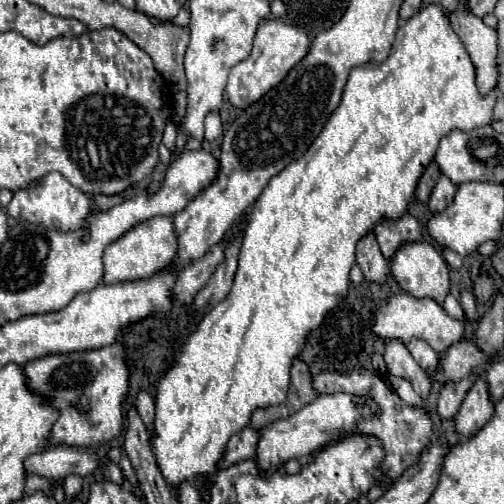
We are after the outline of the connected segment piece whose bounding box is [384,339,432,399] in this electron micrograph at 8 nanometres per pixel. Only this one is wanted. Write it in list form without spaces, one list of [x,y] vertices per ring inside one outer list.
[[[392,339],[392,341],[386,343],[384,361],[386,361],[388,373],[394,375],[394,377],[408,379],[422,399],[426,399],[430,395],[432,383],[428,379],[428,373],[420,369],[420,365],[412,359],[412,355],[408,353],[408,349],[406,349],[406,345],[402,341]]]

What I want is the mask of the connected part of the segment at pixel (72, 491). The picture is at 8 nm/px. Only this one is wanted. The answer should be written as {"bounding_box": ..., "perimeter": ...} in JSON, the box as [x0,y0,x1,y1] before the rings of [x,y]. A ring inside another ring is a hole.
{"bounding_box":[64,473,82,499],"perimeter":[[[72,473],[72,475],[68,475],[68,477],[64,479],[64,489],[66,489],[66,497],[68,497],[68,499],[74,499],[74,497],[78,495],[80,487],[82,487],[82,477],[80,477],[80,475]]]}

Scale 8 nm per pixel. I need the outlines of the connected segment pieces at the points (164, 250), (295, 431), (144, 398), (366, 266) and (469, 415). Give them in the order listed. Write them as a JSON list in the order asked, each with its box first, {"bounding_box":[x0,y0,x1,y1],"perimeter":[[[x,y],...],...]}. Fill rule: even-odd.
[{"bounding_box":[104,217,178,283],"perimeter":[[[152,217],[144,221],[118,241],[110,243],[104,251],[104,283],[122,283],[148,279],[164,269],[168,269],[178,255],[178,237],[172,225],[172,217]]]},{"bounding_box":[256,391,380,471],"perimeter":[[[342,391],[318,395],[312,403],[308,403],[306,407],[296,411],[292,417],[278,419],[276,423],[270,423],[270,425],[260,429],[262,437],[258,443],[256,463],[260,469],[272,471],[280,463],[284,463],[286,459],[292,459],[292,457],[306,459],[312,453],[316,453],[320,447],[324,447],[326,443],[338,439],[344,433],[354,431],[358,421],[372,419],[378,413],[380,413],[380,407],[376,405],[372,395],[352,395],[352,393],[342,393]]]},{"bounding_box":[136,389,154,429],"perimeter":[[[140,389],[136,397],[136,409],[148,429],[152,429],[152,419],[154,419],[154,399],[146,389]]]},{"bounding_box":[356,233,390,283],"perimeter":[[[368,233],[366,237],[360,239],[360,243],[356,247],[356,261],[358,261],[358,267],[362,269],[366,281],[384,283],[388,279],[390,263],[382,257],[380,247],[372,233]]]},{"bounding_box":[454,377,494,437],"perimeter":[[[482,377],[468,391],[468,395],[462,401],[462,407],[460,407],[458,415],[454,417],[456,431],[464,437],[472,437],[488,423],[492,413],[494,413],[494,405],[490,401],[488,387],[486,387],[486,381]]]}]

